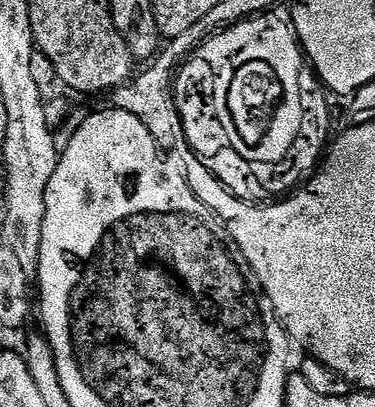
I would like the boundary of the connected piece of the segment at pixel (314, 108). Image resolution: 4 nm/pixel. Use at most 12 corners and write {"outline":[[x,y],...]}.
{"outline":[[310,56],[299,58],[301,118],[287,150],[267,161],[267,196],[303,182],[337,132]]}

